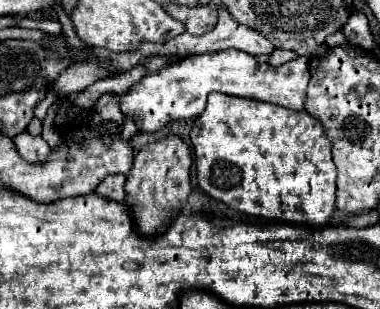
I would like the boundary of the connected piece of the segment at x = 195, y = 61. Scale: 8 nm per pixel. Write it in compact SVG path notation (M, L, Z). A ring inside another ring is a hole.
M224 50L216 54L192 56L168 64L162 70L146 74L138 84L130 86L126 94L120 96L120 110L124 118L132 118L140 132L156 132L172 120L196 118L204 112L206 96L210 92L222 92L230 96L254 98L262 102L272 102L284 108L302 110L308 86L308 60L298 56L278 68L268 64L258 64L254 56L236 50Z

